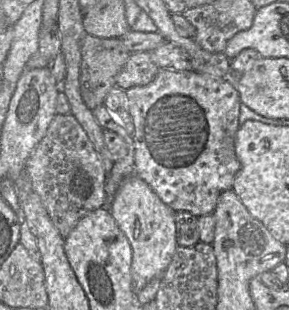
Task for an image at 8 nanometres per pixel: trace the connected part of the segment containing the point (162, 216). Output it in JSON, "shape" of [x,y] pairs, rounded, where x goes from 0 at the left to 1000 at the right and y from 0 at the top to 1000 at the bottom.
{"shape":[[[471,561],[439,571],[384,648],[377,681],[457,800],[457,935],[478,948],[526,900],[561,894],[612,800],[609,684]]]}

